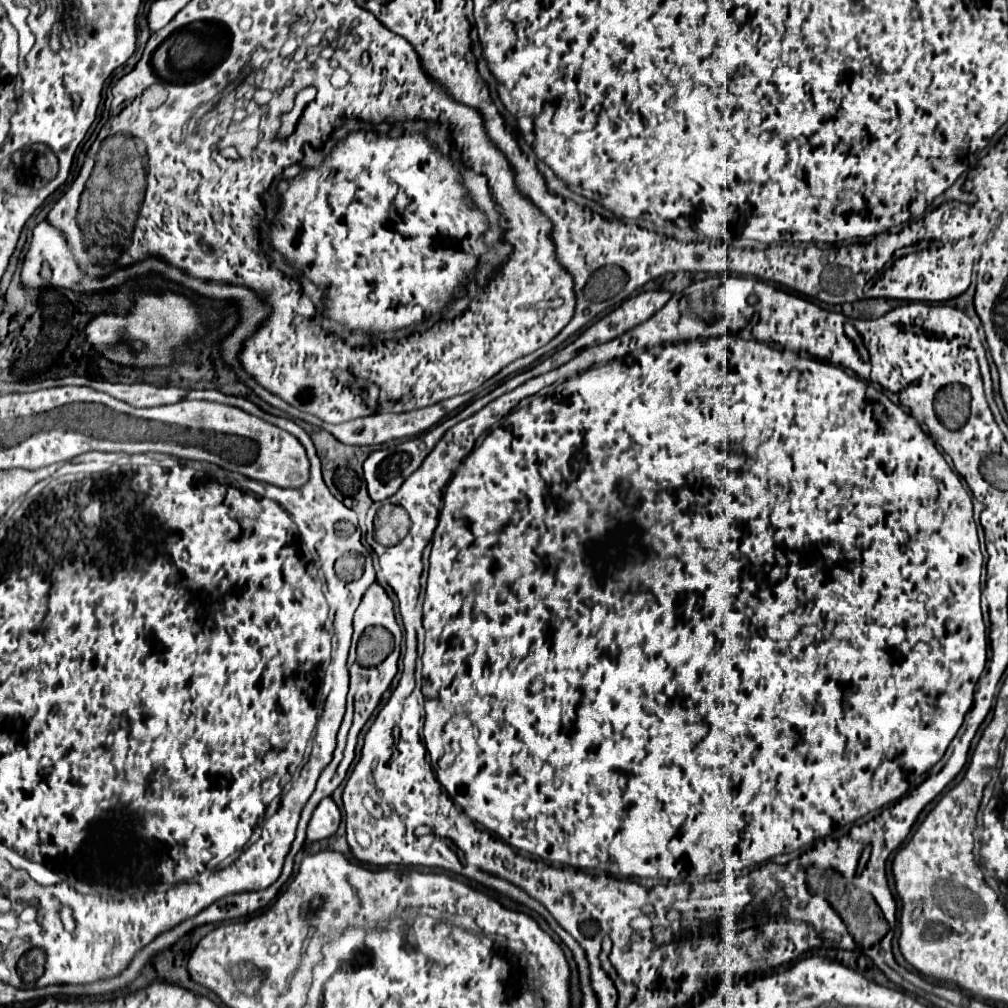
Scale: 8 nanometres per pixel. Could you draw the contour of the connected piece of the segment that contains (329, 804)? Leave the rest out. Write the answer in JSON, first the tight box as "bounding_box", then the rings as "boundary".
{"bounding_box":[306,797,342,841],"boundary":[[[326,797],[316,807],[316,811],[312,815],[306,839],[308,841],[318,841],[318,839],[326,839],[326,837],[334,835],[336,829],[338,829],[338,825],[340,825],[340,819],[342,819],[342,815],[340,815],[338,805],[334,803],[332,797]]]}

